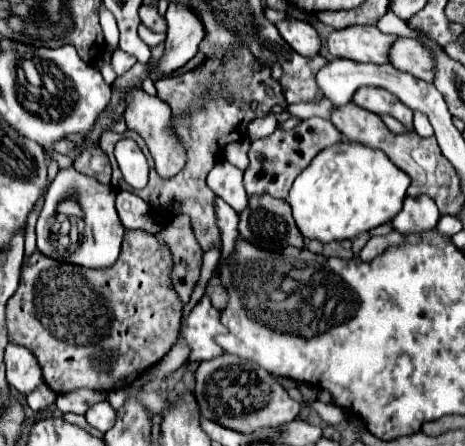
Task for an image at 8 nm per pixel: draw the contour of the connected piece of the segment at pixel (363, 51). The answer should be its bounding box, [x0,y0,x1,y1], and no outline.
[326,26,396,64]

